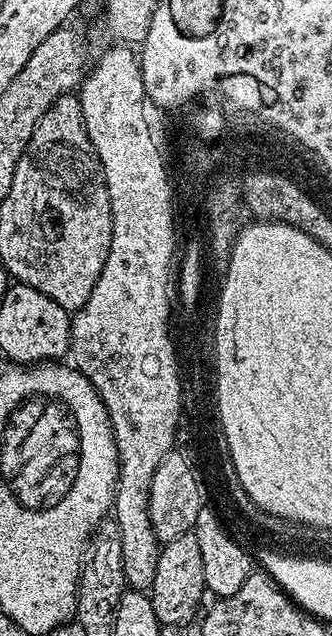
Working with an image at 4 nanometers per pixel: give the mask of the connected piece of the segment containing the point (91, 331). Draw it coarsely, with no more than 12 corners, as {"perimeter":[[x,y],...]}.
{"perimeter":[[129,46],[77,92],[114,249],[70,320],[108,409],[127,588],[160,544],[152,477],[184,408],[166,182]]}

